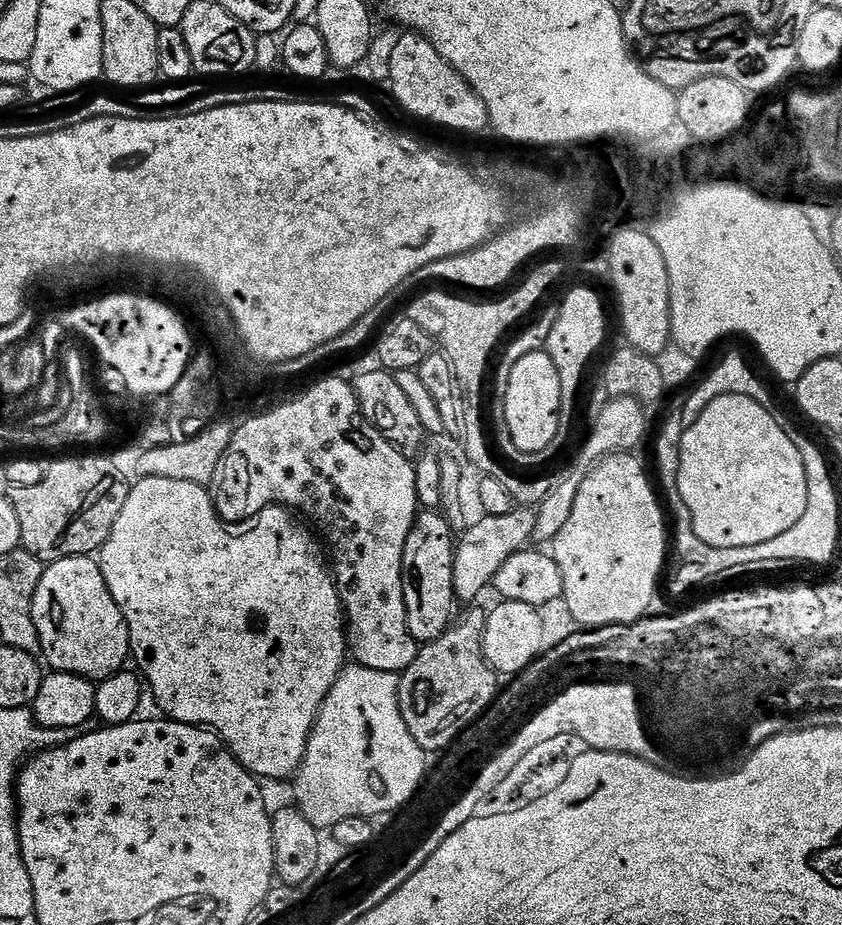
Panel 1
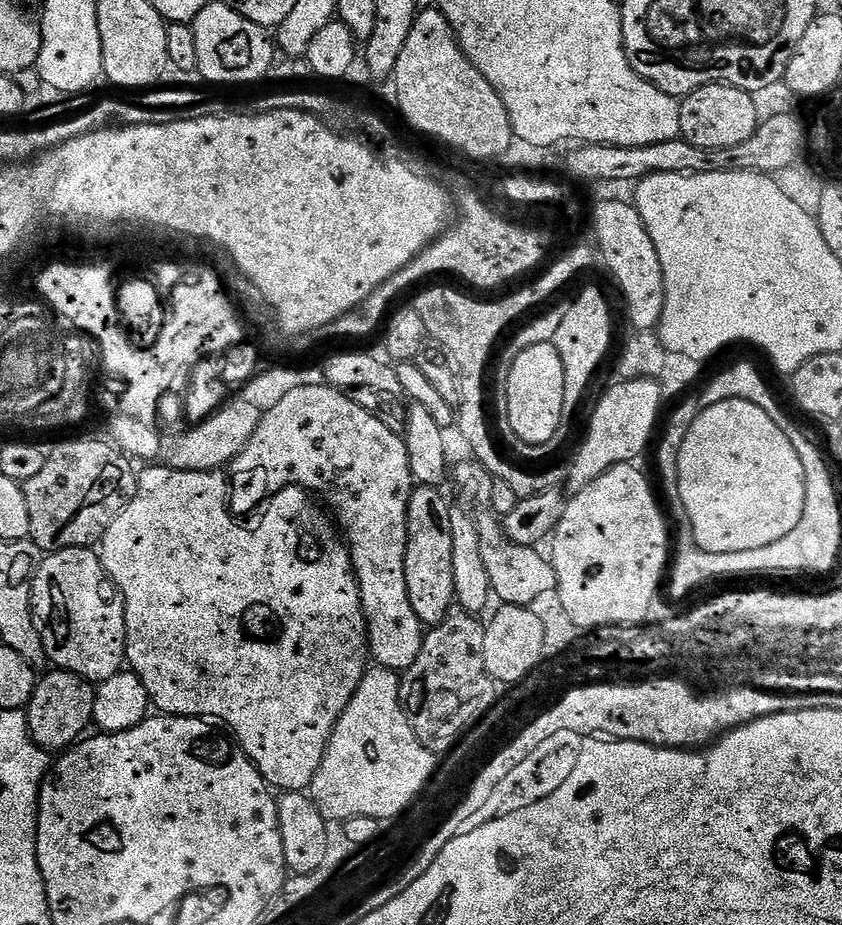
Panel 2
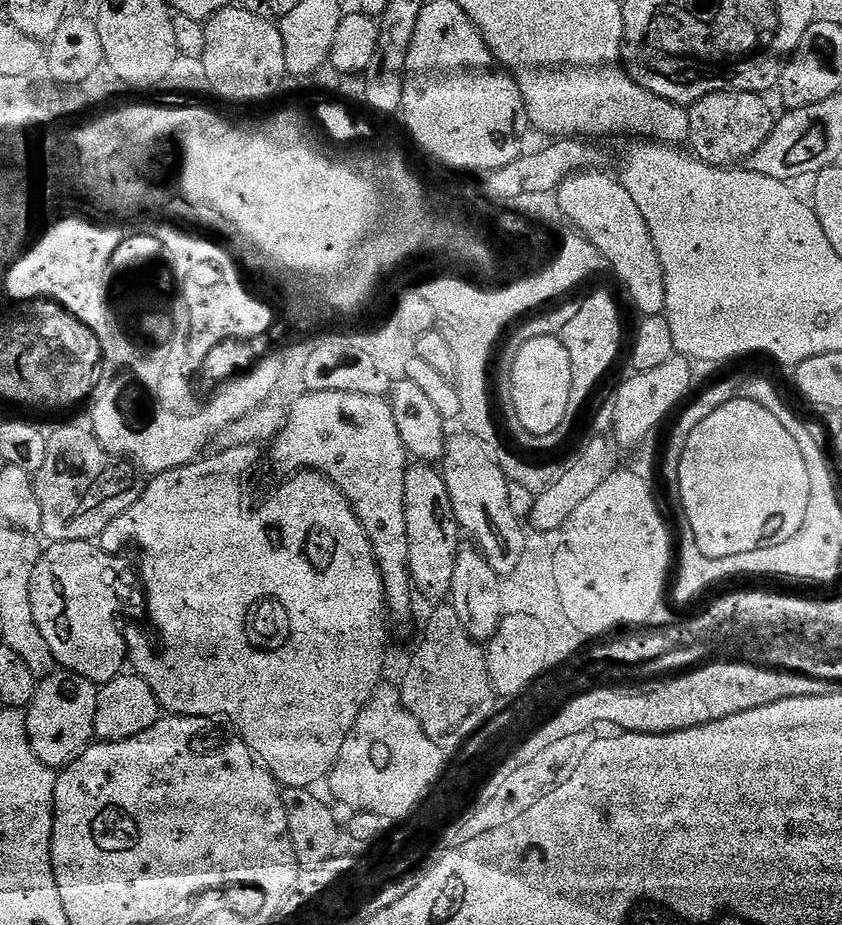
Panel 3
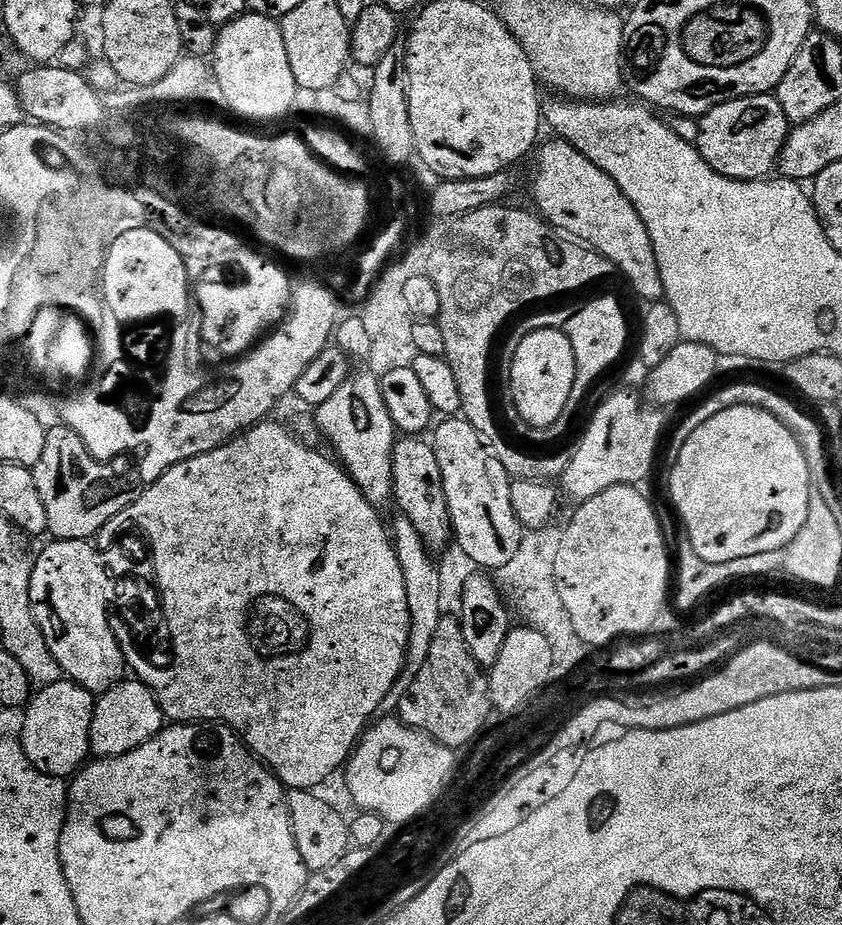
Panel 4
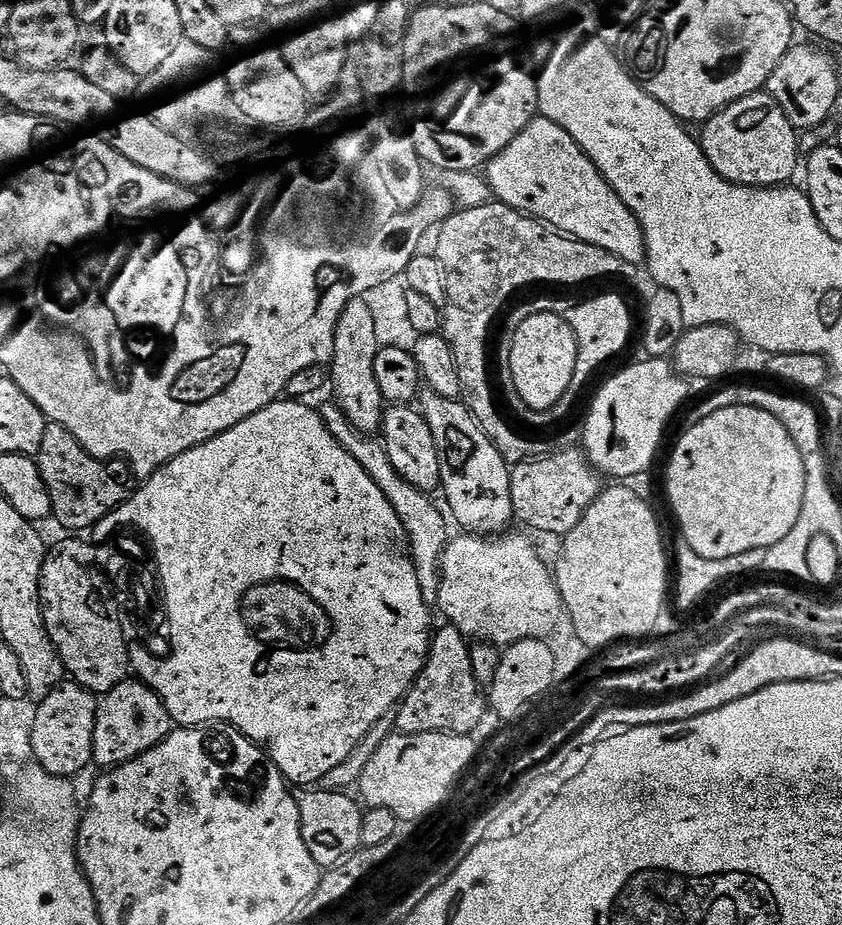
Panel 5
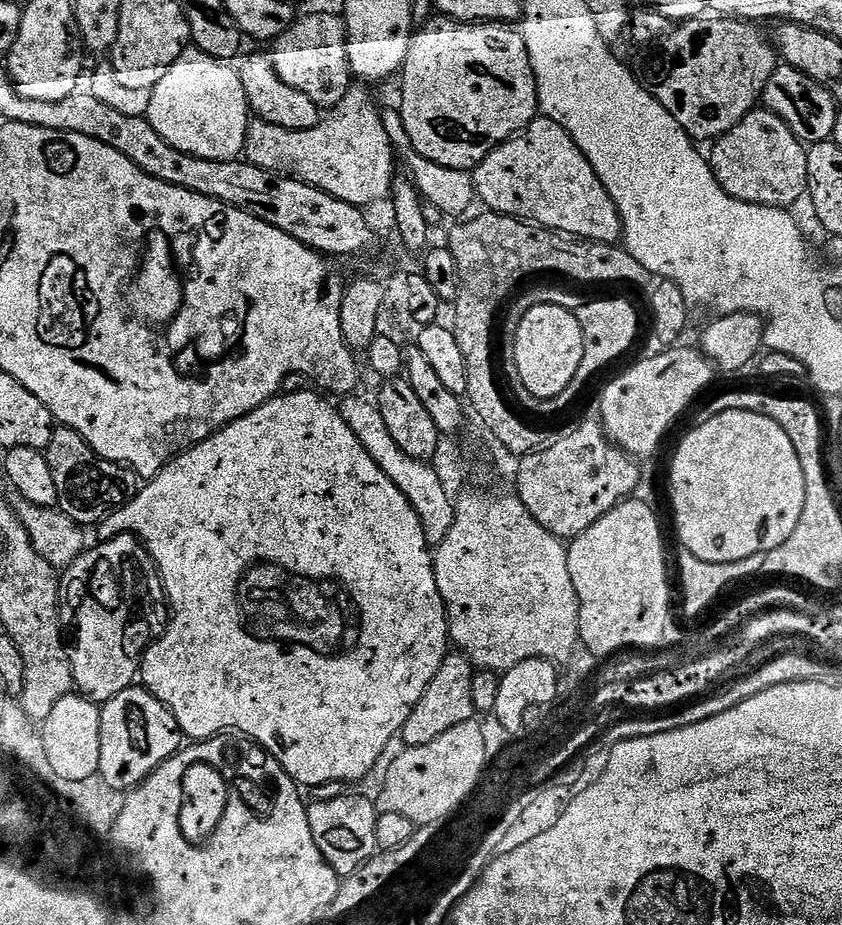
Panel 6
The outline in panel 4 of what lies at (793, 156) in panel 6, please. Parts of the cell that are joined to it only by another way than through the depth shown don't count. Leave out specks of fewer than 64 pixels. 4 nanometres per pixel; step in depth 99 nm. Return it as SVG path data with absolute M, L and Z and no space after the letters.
M772 94L743 96L737 100L727 100L714 106L714 110L710 110L705 116L699 117L698 123L700 129L694 141L696 149L715 172L731 180L765 179L771 173L768 171L771 168L773 171L777 167L780 151L790 131L790 122L775 95Z

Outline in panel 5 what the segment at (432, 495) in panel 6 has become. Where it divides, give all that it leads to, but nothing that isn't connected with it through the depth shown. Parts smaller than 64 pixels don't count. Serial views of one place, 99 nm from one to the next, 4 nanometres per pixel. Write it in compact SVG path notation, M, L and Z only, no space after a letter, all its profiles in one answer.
M334 402L319 405L318 411L327 429L330 430L330 434L333 434L334 438L338 439L339 444L363 466L363 469L374 479L375 485L382 491L382 494L385 494L386 500L394 506L395 513L401 518L407 532L408 544L411 546L412 561L418 573L418 584L422 589L422 596L428 605L437 605L441 588L440 566L444 549L450 542L450 535L448 536L449 521L445 513L442 510L442 513L440 512L427 493L410 487L391 466L383 443L358 431Z

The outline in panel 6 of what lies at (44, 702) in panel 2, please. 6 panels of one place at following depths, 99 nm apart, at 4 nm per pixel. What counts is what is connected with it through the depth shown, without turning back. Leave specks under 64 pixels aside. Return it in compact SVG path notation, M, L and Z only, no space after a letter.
M70 694L54 706L50 718L42 722L43 730L39 738L44 743L46 758L50 760L53 773L60 780L82 783L95 777L100 771L102 758L102 722L100 721L101 709L79 694Z

